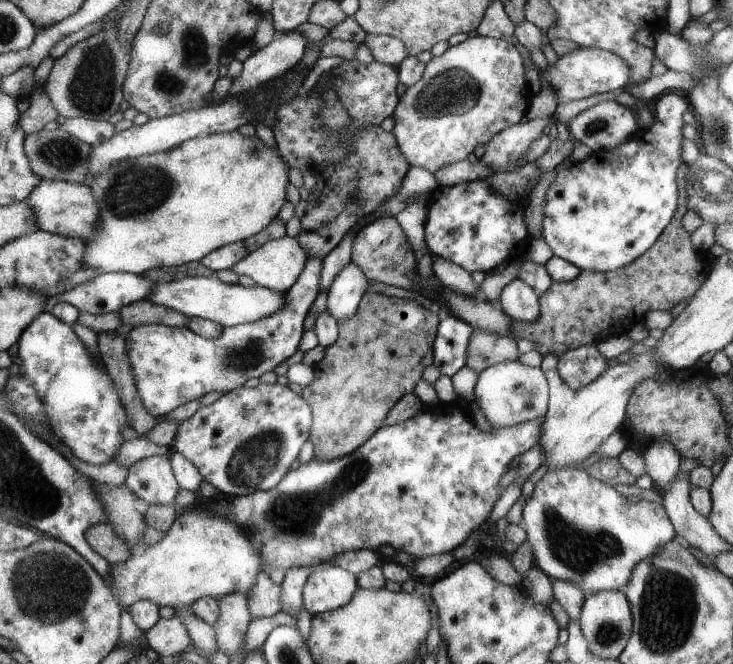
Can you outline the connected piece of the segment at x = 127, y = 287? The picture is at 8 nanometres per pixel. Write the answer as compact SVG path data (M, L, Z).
M115 272L100 274L87 283L79 284L79 287L71 288L70 292L63 292L63 295L55 295L52 302L65 302L71 304L78 313L93 314L99 316L101 314L111 313L123 308L127 304L145 299L147 294L153 290L154 283L147 280L141 274L129 274L125 272Z

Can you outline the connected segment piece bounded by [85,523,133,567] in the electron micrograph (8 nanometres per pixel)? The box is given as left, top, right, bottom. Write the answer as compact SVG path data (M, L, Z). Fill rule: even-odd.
M105 523L95 524L85 533L89 551L99 554L111 567L123 564L133 552L131 545L119 540L114 529Z

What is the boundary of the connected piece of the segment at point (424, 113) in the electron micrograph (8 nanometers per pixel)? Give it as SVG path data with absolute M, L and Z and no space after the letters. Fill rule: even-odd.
M476 35L432 57L424 65L424 72L409 88L401 94L393 110L395 126L390 132L397 138L399 151L406 157L411 167L434 173L441 166L463 160L477 144L486 144L491 136L519 123L529 104L529 90L523 78L519 52L505 42L505 39L491 39Z

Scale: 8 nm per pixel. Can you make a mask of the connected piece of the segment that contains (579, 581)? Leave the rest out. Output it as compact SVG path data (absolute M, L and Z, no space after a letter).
M583 469L547 471L535 483L533 493L525 501L519 522L525 532L525 542L534 557L533 566L554 580L573 582L583 596L603 590L623 590L630 581L635 566L654 556L659 547L676 536L665 509L654 502L627 502L612 485L591 478Z

